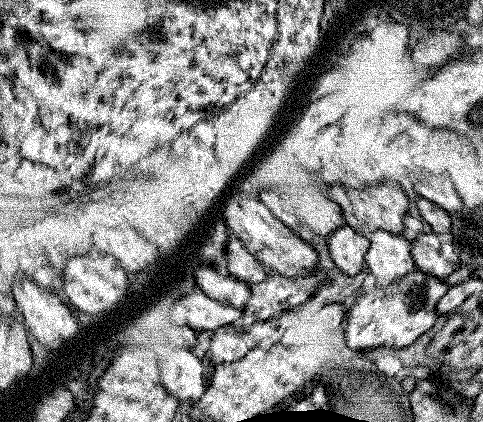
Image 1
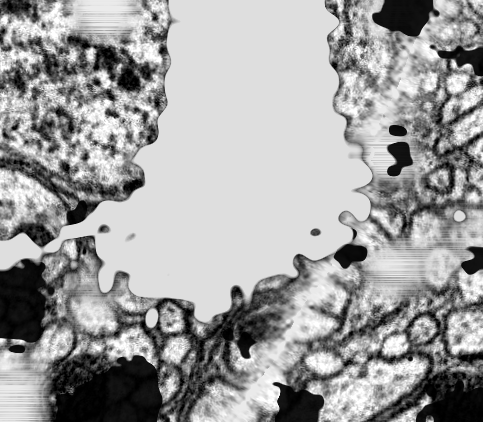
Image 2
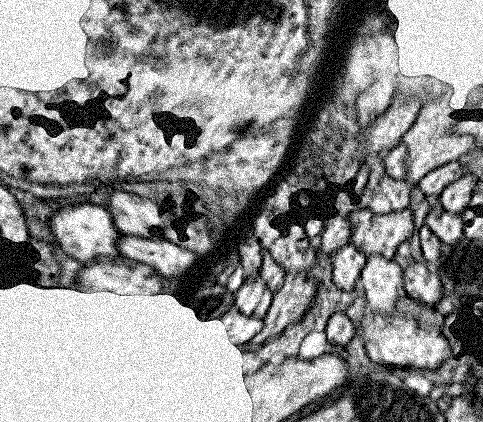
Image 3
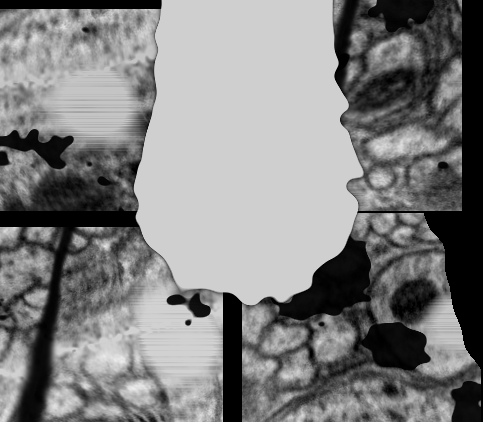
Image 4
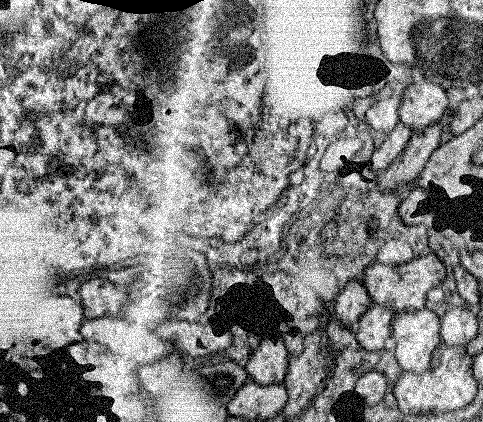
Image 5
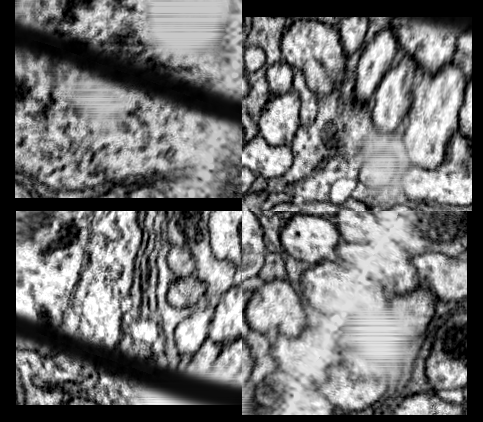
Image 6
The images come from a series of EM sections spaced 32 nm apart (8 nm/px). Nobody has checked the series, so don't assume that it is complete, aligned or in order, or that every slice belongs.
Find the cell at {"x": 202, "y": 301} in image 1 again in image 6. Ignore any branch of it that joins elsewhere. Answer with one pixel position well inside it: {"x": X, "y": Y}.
{"x": 261, "y": 159}

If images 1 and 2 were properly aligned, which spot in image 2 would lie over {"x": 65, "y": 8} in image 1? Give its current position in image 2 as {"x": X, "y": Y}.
{"x": 148, "y": 27}

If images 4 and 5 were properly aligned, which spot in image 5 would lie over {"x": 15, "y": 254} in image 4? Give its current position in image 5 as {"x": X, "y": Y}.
{"x": 406, "y": 301}

